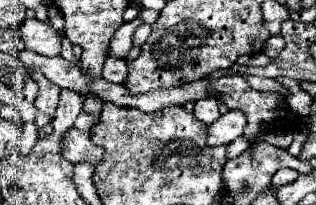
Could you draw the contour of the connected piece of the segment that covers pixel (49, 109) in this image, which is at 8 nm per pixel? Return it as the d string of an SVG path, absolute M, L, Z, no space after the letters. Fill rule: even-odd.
M31 71L33 79L39 83L39 93L35 99L35 107L39 113L47 115L49 119L55 117L55 107L59 103L59 87L55 87L49 79L45 79L43 73L39 71Z

